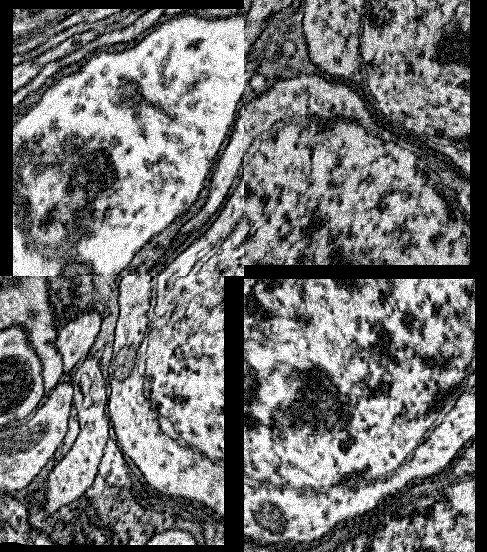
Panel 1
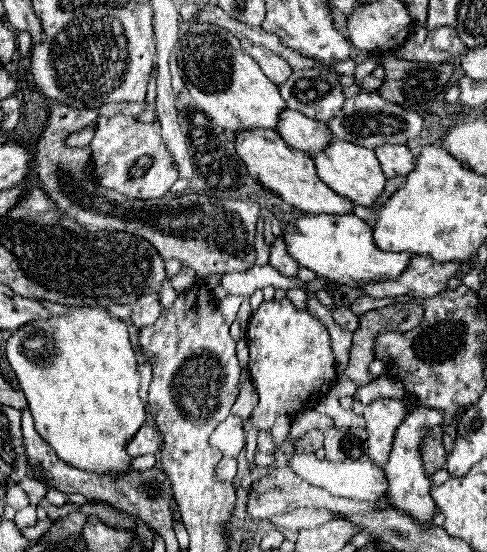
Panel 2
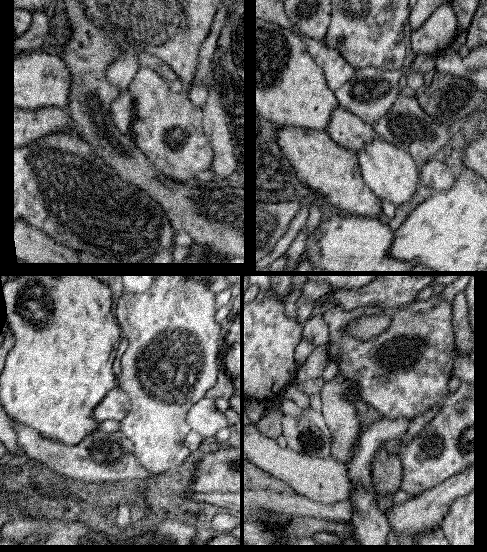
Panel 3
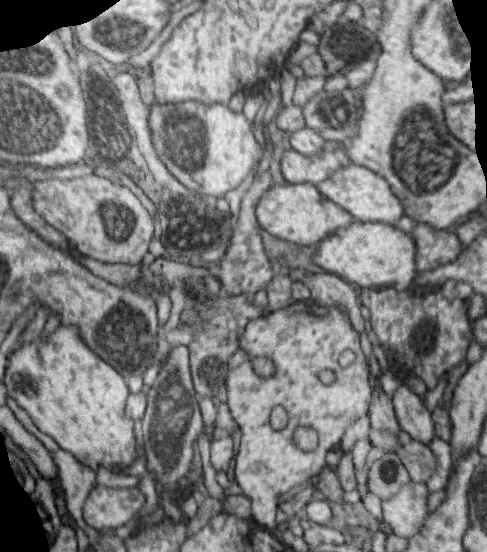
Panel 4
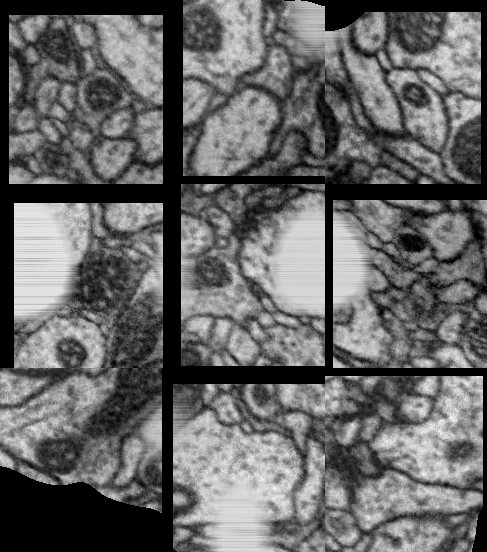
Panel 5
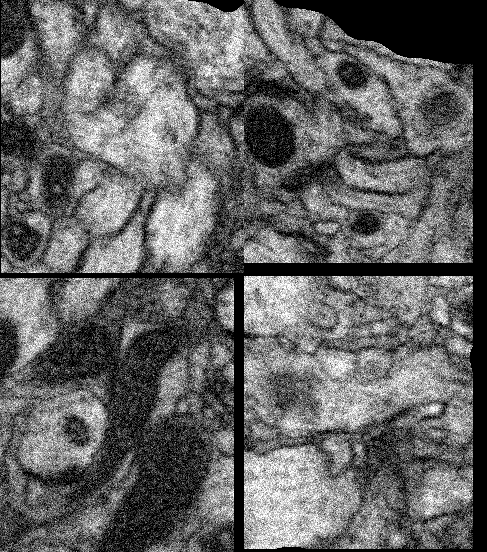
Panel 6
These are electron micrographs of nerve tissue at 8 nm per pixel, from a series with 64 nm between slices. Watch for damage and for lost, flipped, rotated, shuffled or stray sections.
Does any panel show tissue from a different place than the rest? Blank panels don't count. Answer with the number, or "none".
1

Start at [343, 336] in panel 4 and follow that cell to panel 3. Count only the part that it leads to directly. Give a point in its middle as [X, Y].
[255, 348]

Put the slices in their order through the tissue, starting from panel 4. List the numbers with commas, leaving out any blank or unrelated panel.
4, 5, 6, 2, 3

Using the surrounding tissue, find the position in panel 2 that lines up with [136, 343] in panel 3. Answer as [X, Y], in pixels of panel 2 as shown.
[159, 370]

